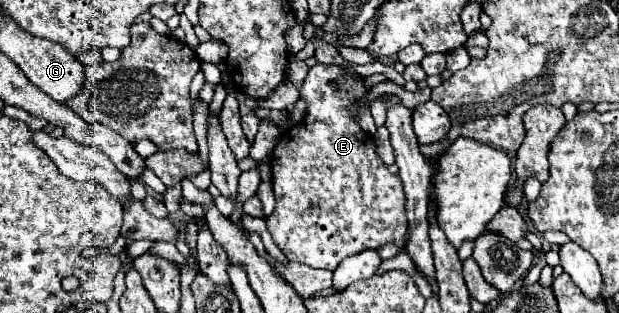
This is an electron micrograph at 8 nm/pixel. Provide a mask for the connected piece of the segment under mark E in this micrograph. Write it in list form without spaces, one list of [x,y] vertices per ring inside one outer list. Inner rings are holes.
[[[316,64],[314,68],[310,68],[300,94],[308,106],[304,122],[292,126],[286,134],[282,134],[270,158],[276,206],[274,212],[266,218],[266,224],[276,246],[288,260],[312,268],[326,268],[332,272],[344,258],[360,254],[364,250],[380,248],[386,242],[394,242],[398,248],[402,248],[404,234],[408,230],[402,180],[388,172],[388,166],[376,154],[376,146],[368,146],[370,134],[366,134],[352,118],[352,112],[356,108],[368,108],[368,104],[356,102],[366,94],[362,78],[346,76],[344,72],[338,72],[338,68]],[[330,80],[338,82],[338,90],[330,86]]]

